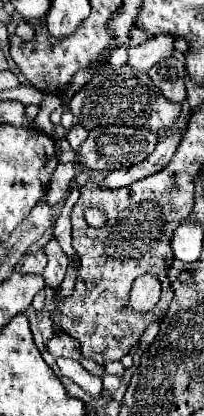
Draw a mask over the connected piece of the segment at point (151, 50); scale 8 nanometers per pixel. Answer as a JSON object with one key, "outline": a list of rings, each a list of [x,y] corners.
{"outline":[[[133,28],[131,48],[129,48],[129,64],[135,70],[147,72],[161,58],[169,58],[173,54],[173,50],[175,50],[173,42],[175,42],[175,36],[171,36],[171,34],[149,36],[141,28]]]}

